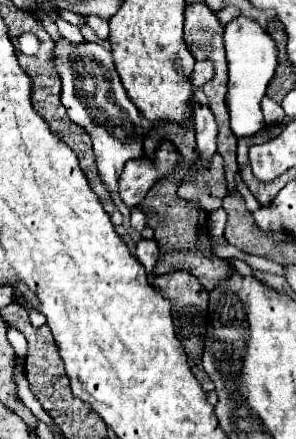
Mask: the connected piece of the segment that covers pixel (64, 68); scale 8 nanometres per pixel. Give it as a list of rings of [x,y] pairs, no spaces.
[[[60,39],[56,41],[52,59],[62,81],[60,101],[66,107],[70,121],[80,125],[90,135],[102,181],[110,193],[116,193],[118,191],[116,185],[126,161],[144,157],[142,145],[146,133],[136,105],[128,99],[122,87],[122,81],[114,67],[112,51],[106,51],[100,43],[92,43],[92,41],[74,45],[66,39]]]

